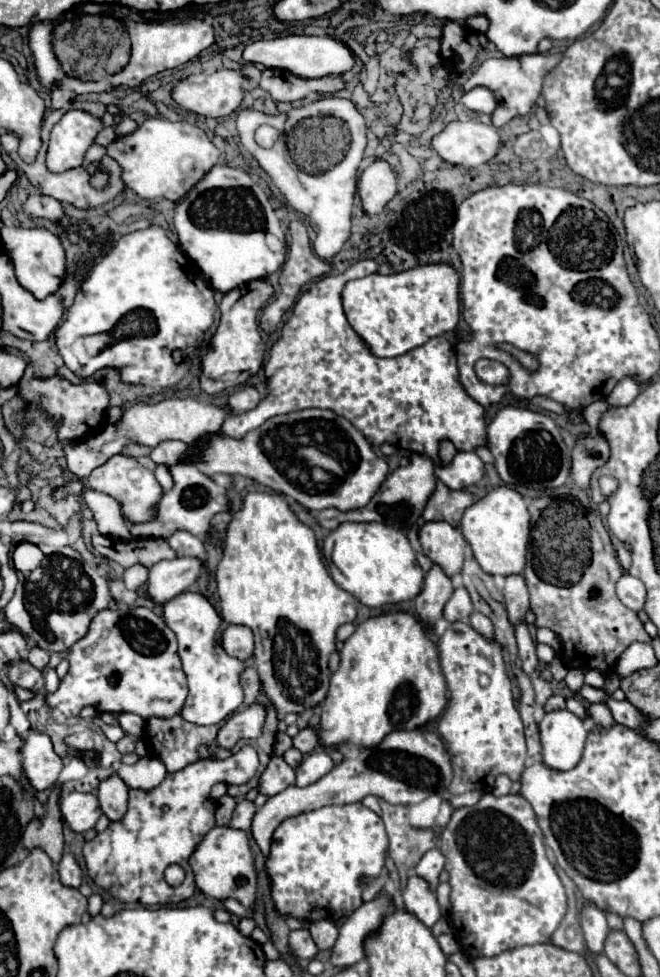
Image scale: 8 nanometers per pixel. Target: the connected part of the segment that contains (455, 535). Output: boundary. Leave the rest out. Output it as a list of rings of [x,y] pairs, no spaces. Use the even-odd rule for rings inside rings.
[[[426,522],[420,532],[420,544],[424,554],[448,576],[454,576],[462,570],[466,540],[460,530],[450,526],[448,522]]]

